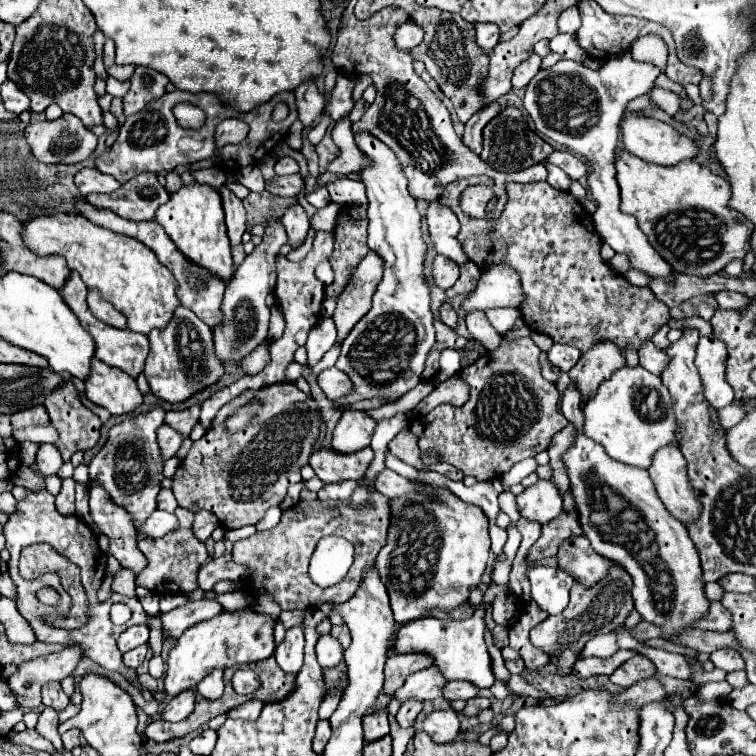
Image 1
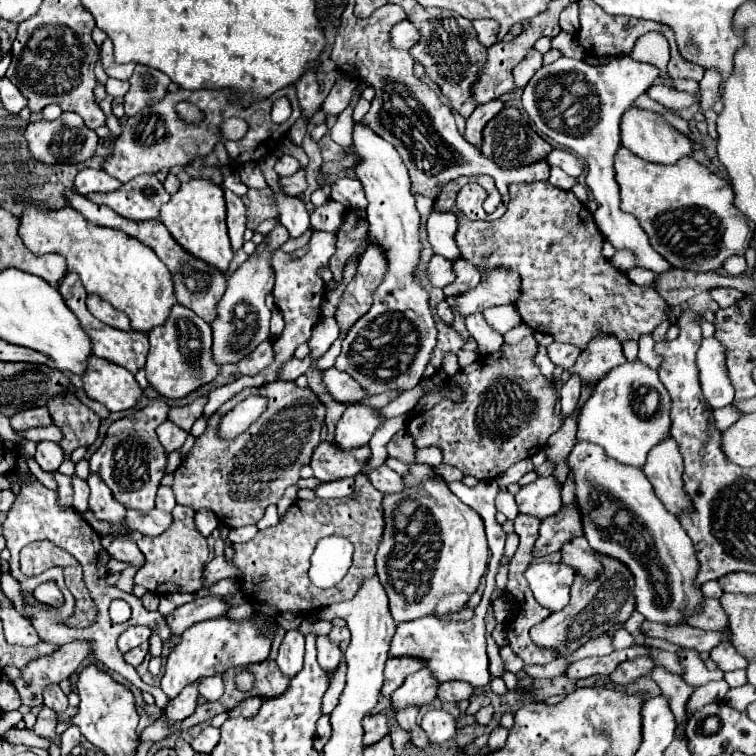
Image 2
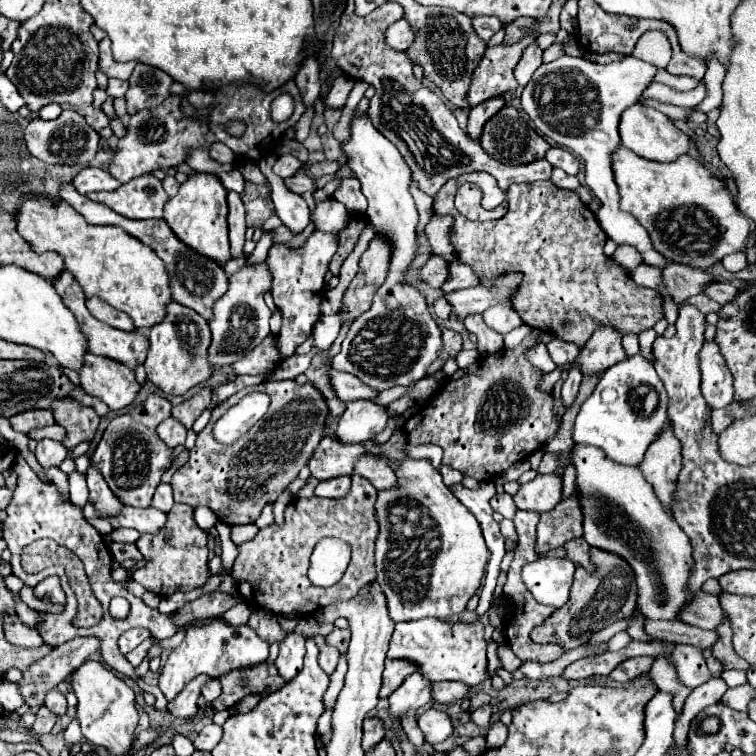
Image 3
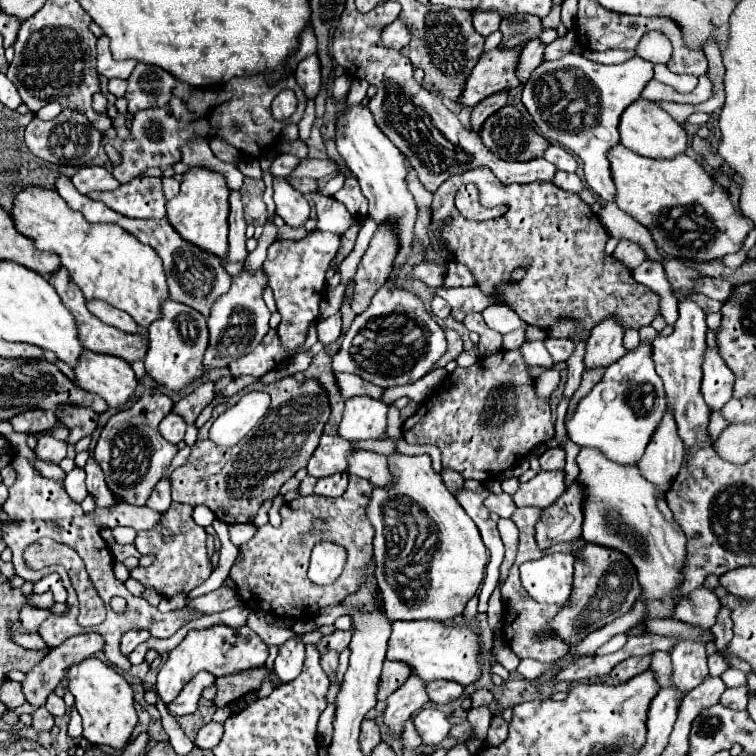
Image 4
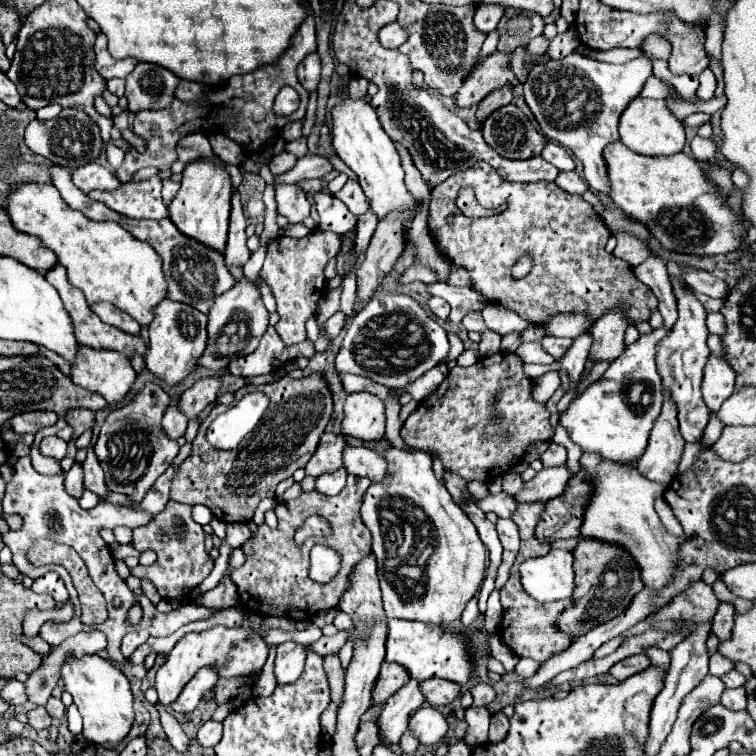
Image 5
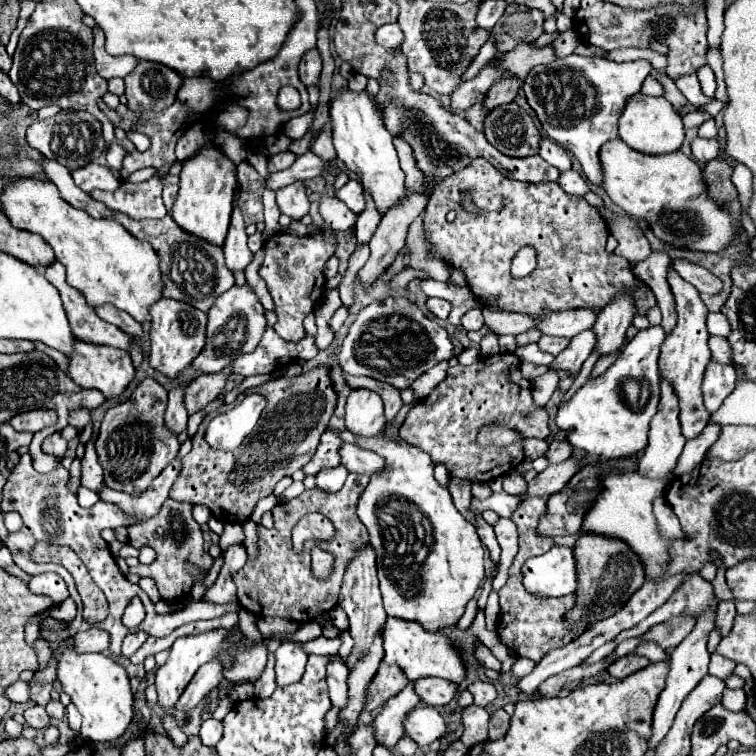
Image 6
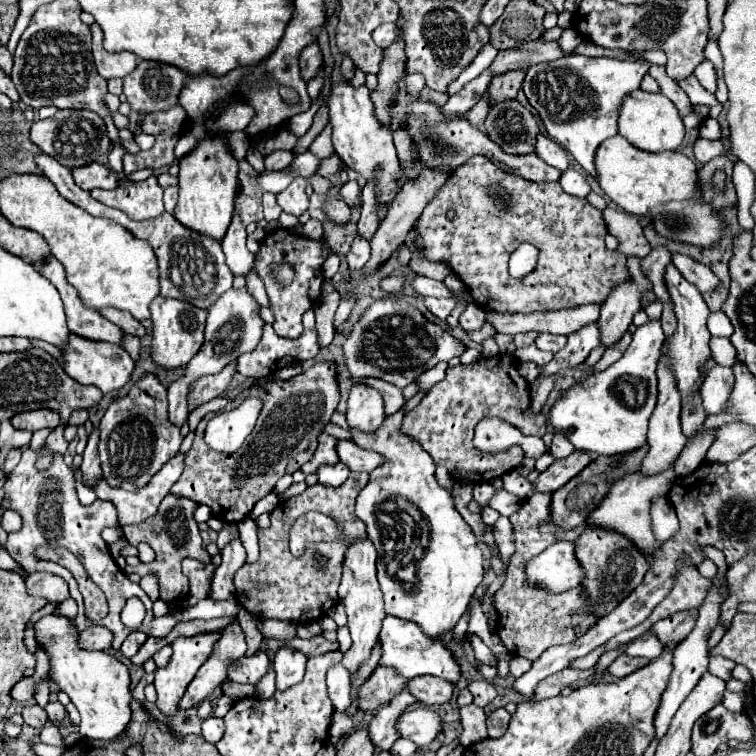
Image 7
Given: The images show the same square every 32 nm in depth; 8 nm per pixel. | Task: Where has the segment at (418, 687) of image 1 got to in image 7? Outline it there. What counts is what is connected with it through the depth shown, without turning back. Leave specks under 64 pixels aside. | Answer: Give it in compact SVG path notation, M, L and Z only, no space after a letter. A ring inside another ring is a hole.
M404 690L392 702L382 706L382 710L378 710L374 714L374 718L368 726L370 740L372 740L374 748L378 748L378 750L392 748L392 744L398 740L394 724L396 724L398 716L406 710L406 706L410 706L412 702L416 702L416 698L412 698L412 694L408 690Z

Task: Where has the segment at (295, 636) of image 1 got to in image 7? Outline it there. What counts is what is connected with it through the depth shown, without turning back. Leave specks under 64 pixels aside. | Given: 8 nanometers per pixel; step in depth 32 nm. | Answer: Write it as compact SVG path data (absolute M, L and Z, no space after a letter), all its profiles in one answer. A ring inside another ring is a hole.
M280 646L274 656L274 672L276 672L276 690L284 692L294 684L300 684L304 678L306 656L290 646Z

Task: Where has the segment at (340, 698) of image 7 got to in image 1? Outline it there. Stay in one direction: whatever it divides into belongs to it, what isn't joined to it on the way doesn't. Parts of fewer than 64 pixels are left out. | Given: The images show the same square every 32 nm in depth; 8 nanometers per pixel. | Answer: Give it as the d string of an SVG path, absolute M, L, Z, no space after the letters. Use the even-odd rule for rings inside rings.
M330 634L318 638L316 654L318 654L318 664L322 668L334 668L338 666L338 662L342 662L342 646Z

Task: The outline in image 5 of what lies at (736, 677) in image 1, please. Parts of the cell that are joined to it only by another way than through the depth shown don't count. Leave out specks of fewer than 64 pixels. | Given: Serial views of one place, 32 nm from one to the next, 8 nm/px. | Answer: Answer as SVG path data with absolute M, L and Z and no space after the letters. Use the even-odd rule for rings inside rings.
M732 670L726 676L722 676L722 682L726 684L726 688L740 688L746 684L746 678L742 674L738 674L736 670Z

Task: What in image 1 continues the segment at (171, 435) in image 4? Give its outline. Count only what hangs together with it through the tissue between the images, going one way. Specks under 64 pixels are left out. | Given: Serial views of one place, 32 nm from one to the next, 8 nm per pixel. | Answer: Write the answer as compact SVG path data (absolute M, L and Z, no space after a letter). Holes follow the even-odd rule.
M162 424L158 428L158 442L160 442L160 450L162 450L162 458L168 460L170 456L176 454L176 450L180 448L182 444L182 436L180 432L176 432L174 428L168 428L168 424Z

